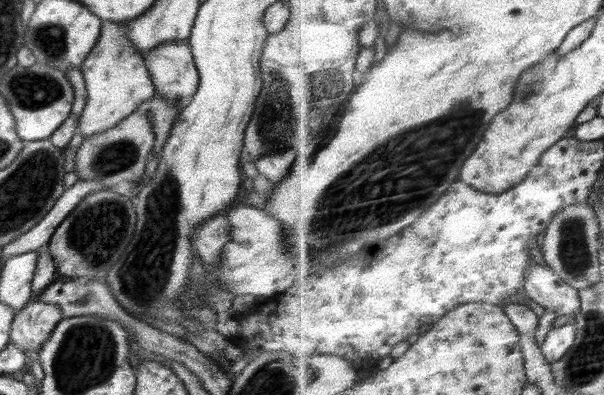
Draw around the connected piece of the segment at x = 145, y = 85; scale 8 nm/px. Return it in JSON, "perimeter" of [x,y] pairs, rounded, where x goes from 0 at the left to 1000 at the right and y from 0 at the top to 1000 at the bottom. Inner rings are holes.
{"perimeter":[[[169,51],[167,81],[156,122],[129,170],[137,185],[146,241],[127,319],[137,349],[187,327],[228,266],[257,241],[258,225],[238,165],[238,144],[209,94],[209,56]]]}

